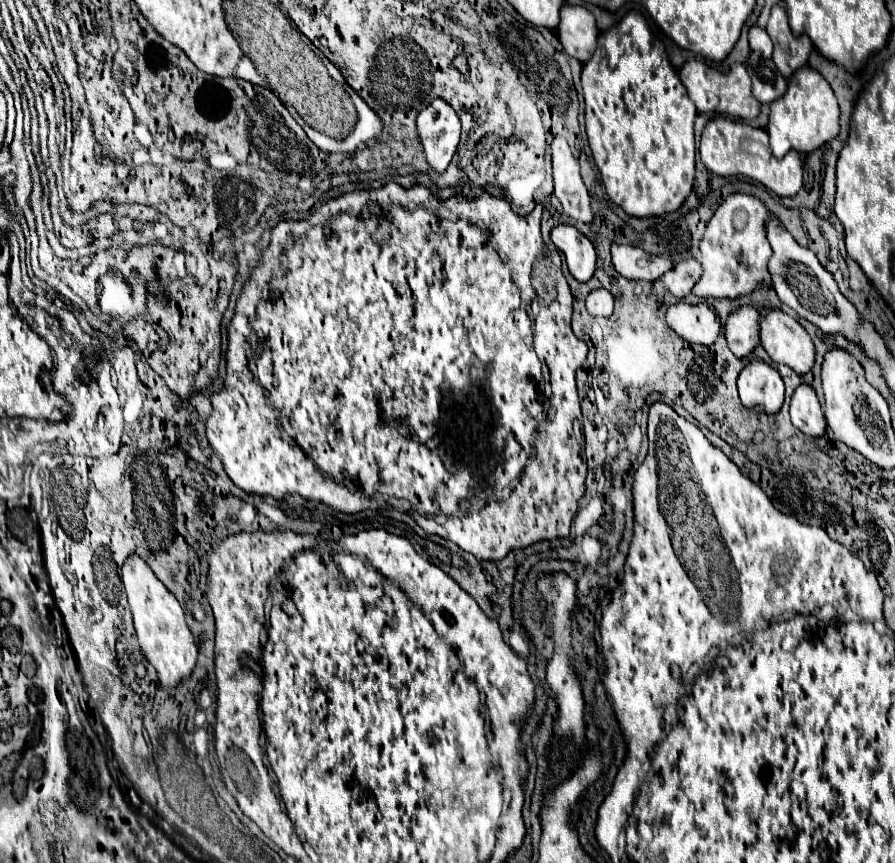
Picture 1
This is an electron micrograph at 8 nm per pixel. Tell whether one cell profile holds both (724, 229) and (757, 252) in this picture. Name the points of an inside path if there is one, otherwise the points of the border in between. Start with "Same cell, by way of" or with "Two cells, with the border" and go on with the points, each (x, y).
Same cell, by way of (733, 241), (760, 244)

